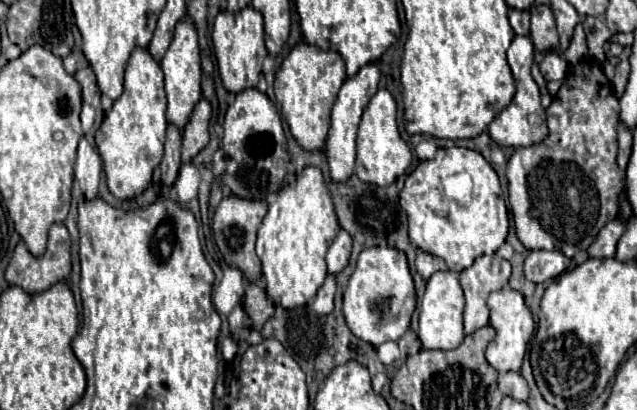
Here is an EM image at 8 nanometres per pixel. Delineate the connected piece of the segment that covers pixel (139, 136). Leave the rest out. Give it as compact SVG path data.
M146 49L134 51L124 75L124 93L114 101L112 111L96 131L96 145L104 161L104 173L110 193L116 199L132 199L142 195L150 183L152 173L160 165L166 139L166 93L164 75L158 63L150 59Z

